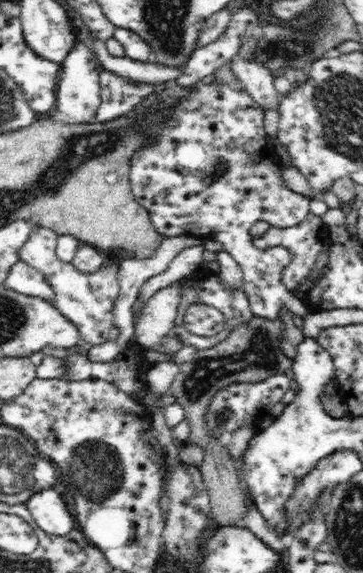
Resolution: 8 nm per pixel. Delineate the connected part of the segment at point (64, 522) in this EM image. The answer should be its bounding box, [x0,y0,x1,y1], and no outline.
[25,489,78,536]

